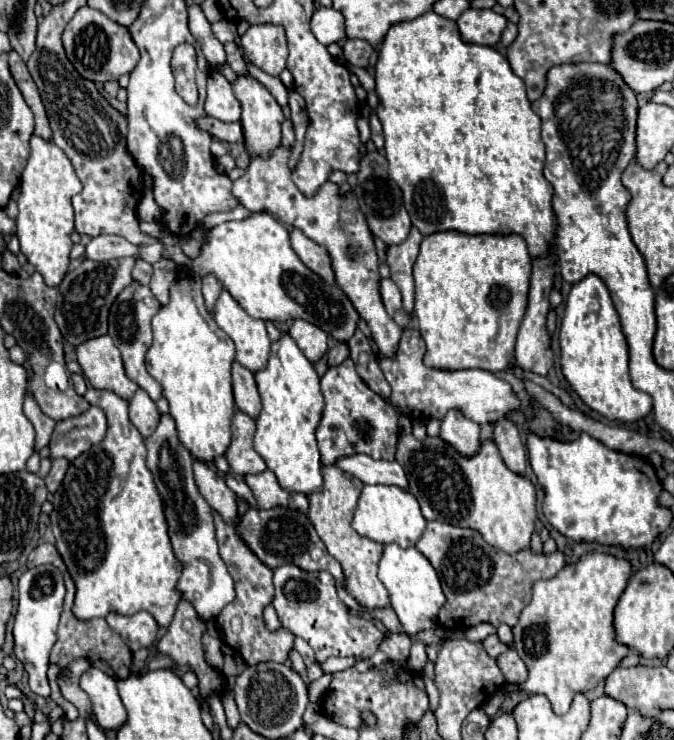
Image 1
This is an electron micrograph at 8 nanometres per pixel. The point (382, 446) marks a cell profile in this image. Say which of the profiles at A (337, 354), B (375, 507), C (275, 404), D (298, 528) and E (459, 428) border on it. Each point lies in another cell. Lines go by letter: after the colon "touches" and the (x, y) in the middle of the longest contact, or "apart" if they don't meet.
A: touches (338, 364)
B: apart
C: touches (319, 420)
D: apart
E: apart

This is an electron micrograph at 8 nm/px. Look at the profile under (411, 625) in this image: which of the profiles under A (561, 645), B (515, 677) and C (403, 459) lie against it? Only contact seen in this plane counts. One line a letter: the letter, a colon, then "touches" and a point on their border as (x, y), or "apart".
A: apart
B: apart
C: apart

